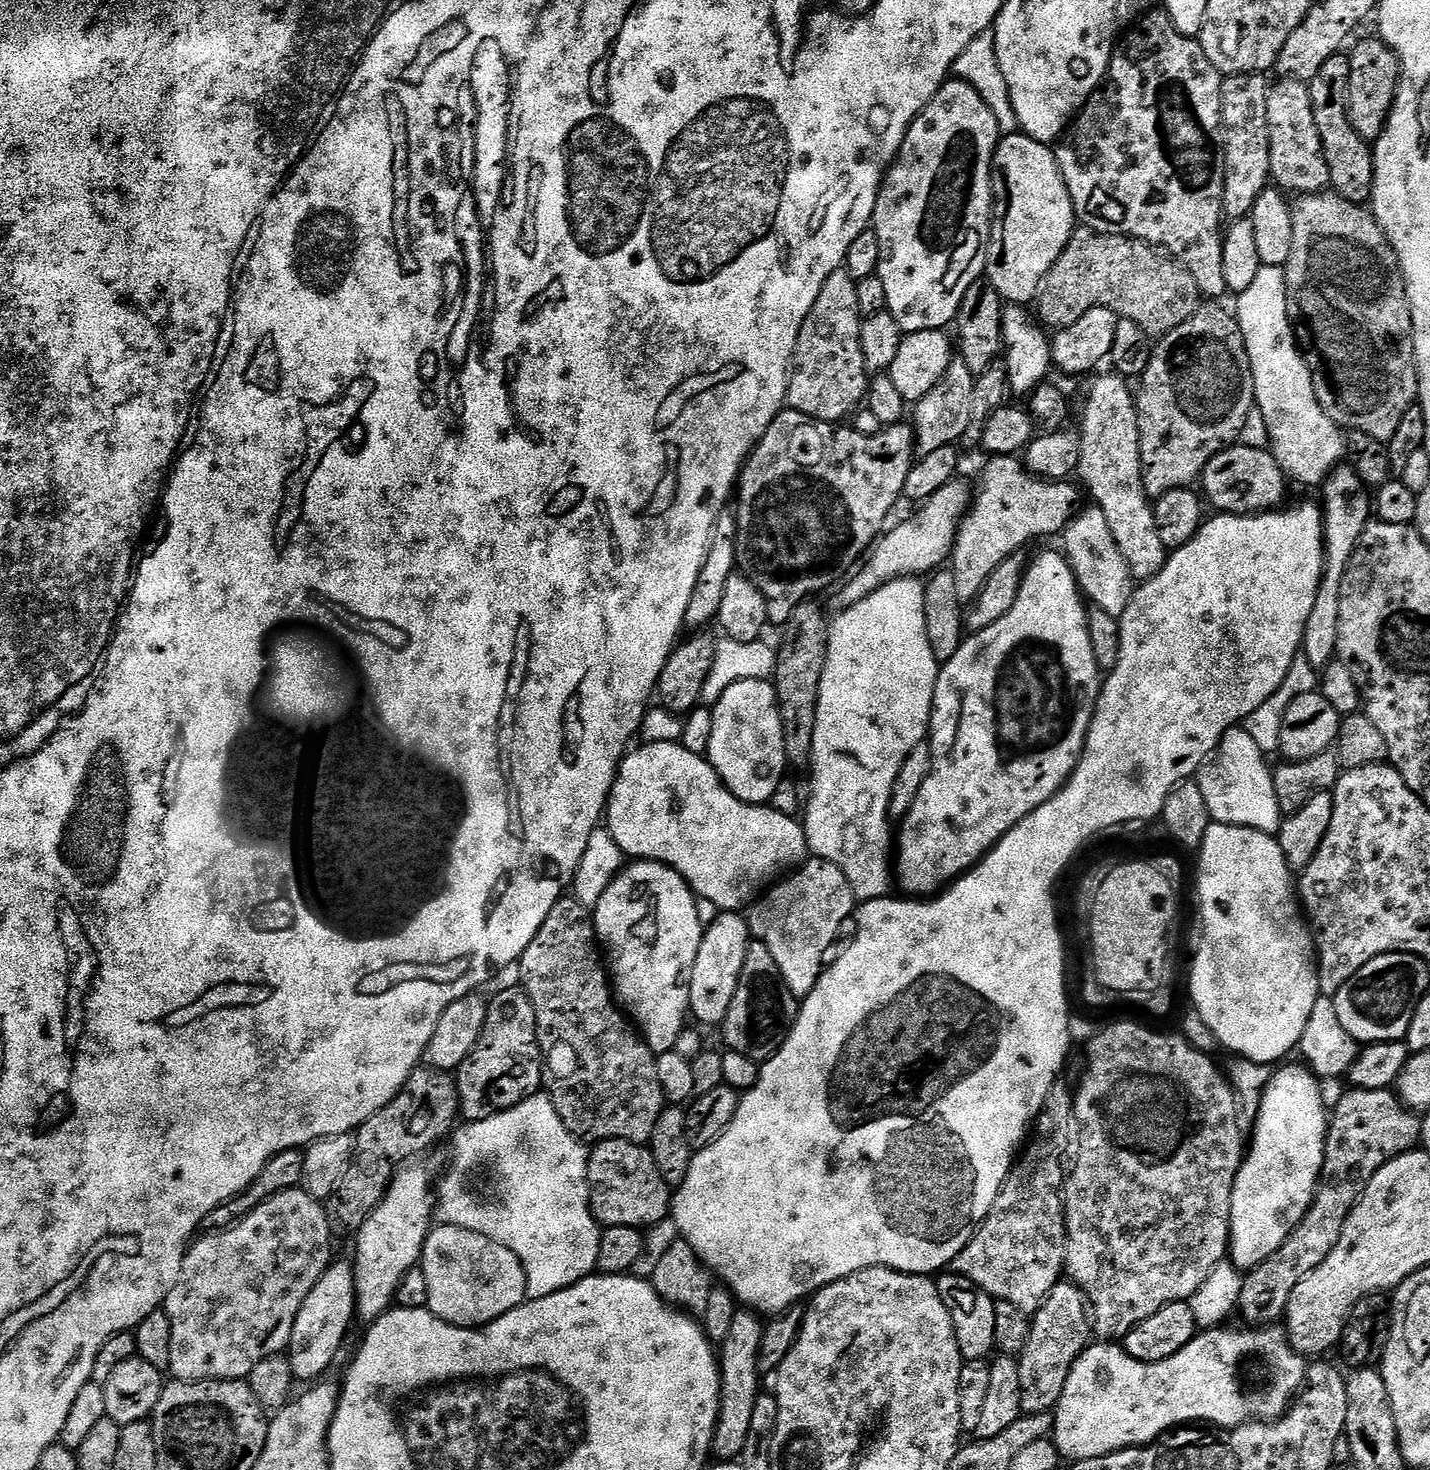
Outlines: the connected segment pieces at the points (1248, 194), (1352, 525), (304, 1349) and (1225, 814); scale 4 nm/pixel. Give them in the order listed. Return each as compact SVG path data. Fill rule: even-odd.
M1264 74L1227 77L1220 85L1222 110L1222 155L1224 158L1224 215L1244 218L1249 215L1254 202L1269 187L1270 138L1268 137L1268 94L1270 80Z
M1341 466L1335 472L1330 473L1322 485L1322 491L1324 491L1324 500L1322 499L1324 575L1320 578L1320 589L1314 598L1314 606L1310 610L1310 618L1308 625L1304 628L1302 641L1303 659L1317 670L1327 668L1336 656L1338 606L1340 605L1342 578L1346 574L1346 566L1350 562L1356 541L1370 523L1370 496L1355 467ZM1364 492L1368 493L1368 496Z
M336 1264L333 1268L325 1267L319 1273L318 1279L304 1296L302 1306L298 1310L296 1320L292 1324L292 1335L288 1337L286 1355L289 1364L292 1365L292 1375L297 1381L308 1380L316 1382L320 1376L332 1364L332 1359L340 1352L340 1347L344 1344L344 1339L348 1336L348 1327L354 1321L354 1309L356 1306L356 1281L351 1267L344 1264Z
M1243 727L1229 728L1218 747L1200 766L1198 783L1206 798L1208 815L1217 824L1233 824L1253 828L1256 832L1276 834L1280 831L1282 813L1272 781L1273 769L1268 768L1266 753Z

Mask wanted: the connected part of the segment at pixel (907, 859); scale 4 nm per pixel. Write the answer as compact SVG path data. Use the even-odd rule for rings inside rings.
M1059 551L1044 552L1023 573L1020 589L1016 592L1016 600L990 626L980 632L971 633L963 641L952 658L942 664L936 677L936 689L932 695L932 711L930 713L930 743L932 745L932 768L928 771L926 782L922 782L922 790L913 802L908 815L903 817L898 832L900 853L894 856L894 872L898 884L905 888L905 893L916 898L924 898L929 894L939 893L954 880L959 880L969 868L979 864L986 853L991 850L1002 837L1011 830L1022 818L1026 818L1038 806L1045 804L1051 796L1055 796L1071 776L1080 754L1084 750L1084 739L1088 736L1088 727L1092 724L1092 713L1096 711L1096 702L1102 687L1098 675L1096 659L1092 653L1092 643L1088 633L1089 613L1084 612L1085 601L1078 591L1076 578L1072 568Z

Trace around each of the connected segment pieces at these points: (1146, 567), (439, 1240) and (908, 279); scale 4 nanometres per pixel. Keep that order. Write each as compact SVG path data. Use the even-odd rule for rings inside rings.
M1119 374L1100 376L1088 388L1088 397L1084 400L1084 409L1080 412L1080 466L1078 476L1084 479L1083 487L1093 496L1095 503L1106 514L1106 522L1110 522L1110 530L1118 542L1118 550L1128 563L1133 577L1143 582L1162 570L1166 559L1166 549L1156 532L1156 519L1152 513L1153 501L1144 489L1142 482L1142 462L1140 461L1140 435L1138 434L1138 418L1136 417L1136 398L1133 389L1128 389L1129 381Z
M447 1222L433 1227L419 1267L426 1274L428 1311L455 1328L482 1328L524 1303L528 1287L520 1260L506 1246ZM439 1226L441 1228L439 1228Z
M949 78L941 84L934 94L934 98L914 118L904 135L904 141L897 153L894 163L889 167L884 183L880 186L880 193L874 206L871 227L878 238L880 247L880 271L878 273L882 287L886 289L887 311L898 322L901 333L910 332L934 332L947 329L947 324L957 319L962 306L962 298L970 286L974 286L985 275L988 267L988 239L992 233L992 210L994 201L992 199L992 159L996 153L996 146L1002 139L1002 133L998 126L998 120L983 98L972 86L959 78Z

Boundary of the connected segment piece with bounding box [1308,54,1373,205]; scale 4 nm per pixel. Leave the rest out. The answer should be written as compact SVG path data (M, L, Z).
M1337 54L1331 56L1326 62L1322 62L1322 66L1318 70L1318 74L1308 84L1308 90L1322 90L1322 94L1318 94L1318 98L1312 100L1318 100L1318 122L1322 124L1322 128L1328 128L1328 132L1324 132L1320 135L1320 141L1322 142L1322 150L1324 151L1324 157L1326 158L1326 166L1330 166L1330 178L1332 179L1331 187L1334 189L1335 195L1340 196L1344 200L1350 201L1352 204L1363 205L1365 202L1371 201L1372 199L1372 153L1373 149L1370 147L1369 141L1363 140L1353 128L1350 126L1348 121L1348 114L1346 111L1346 89L1348 87L1348 79L1350 78L1350 66L1348 65L1348 56L1344 54Z

